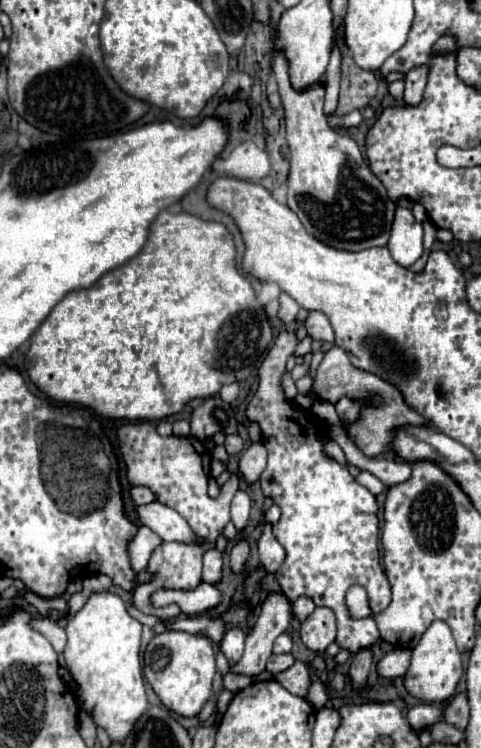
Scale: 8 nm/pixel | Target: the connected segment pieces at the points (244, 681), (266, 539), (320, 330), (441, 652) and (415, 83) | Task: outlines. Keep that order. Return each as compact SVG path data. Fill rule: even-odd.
M231 672L223 678L223 686L225 686L227 690L231 690L231 692L239 692L239 690L247 688L251 682L253 682L253 678L243 676L243 674L231 674Z
M269 524L265 526L265 530L259 538L259 560L261 560L261 564L267 572L275 572L281 566L281 562L285 560L285 550L273 538L273 532L271 532Z
M309 312L307 320L305 320L305 328L313 340L333 342L333 328L323 312Z
M435 620L421 636L419 644L413 648L411 666L403 676L403 684L407 692L419 698L421 702L445 702L455 694L461 676L463 676L463 660L461 652L455 646L451 628L443 620Z
M419 66L407 72L405 76L405 104L417 106L423 98L423 90L427 84L427 66Z

